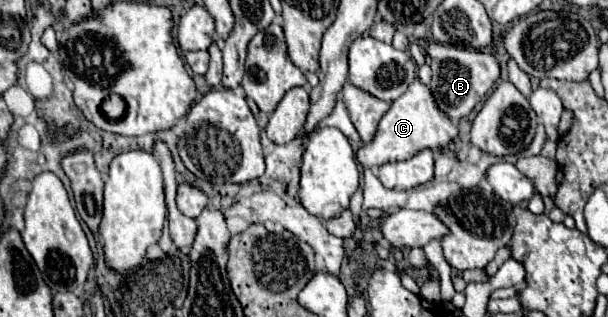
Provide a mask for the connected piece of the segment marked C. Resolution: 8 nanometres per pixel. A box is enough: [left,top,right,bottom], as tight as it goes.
[356,79,458,167]

